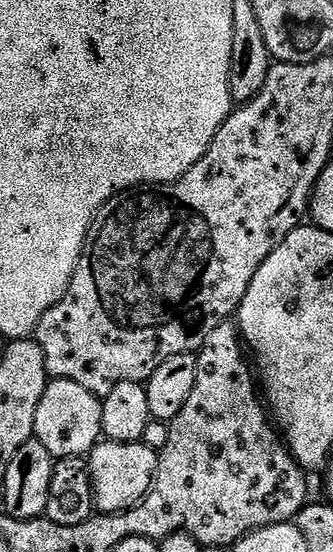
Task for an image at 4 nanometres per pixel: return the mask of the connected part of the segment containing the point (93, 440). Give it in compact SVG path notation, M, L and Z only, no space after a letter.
M53 378L49 381L46 392L42 392L38 412L34 412L34 438L54 460L84 458L91 454L103 432L102 401L97 395L86 392L86 388L74 384L74 380Z

